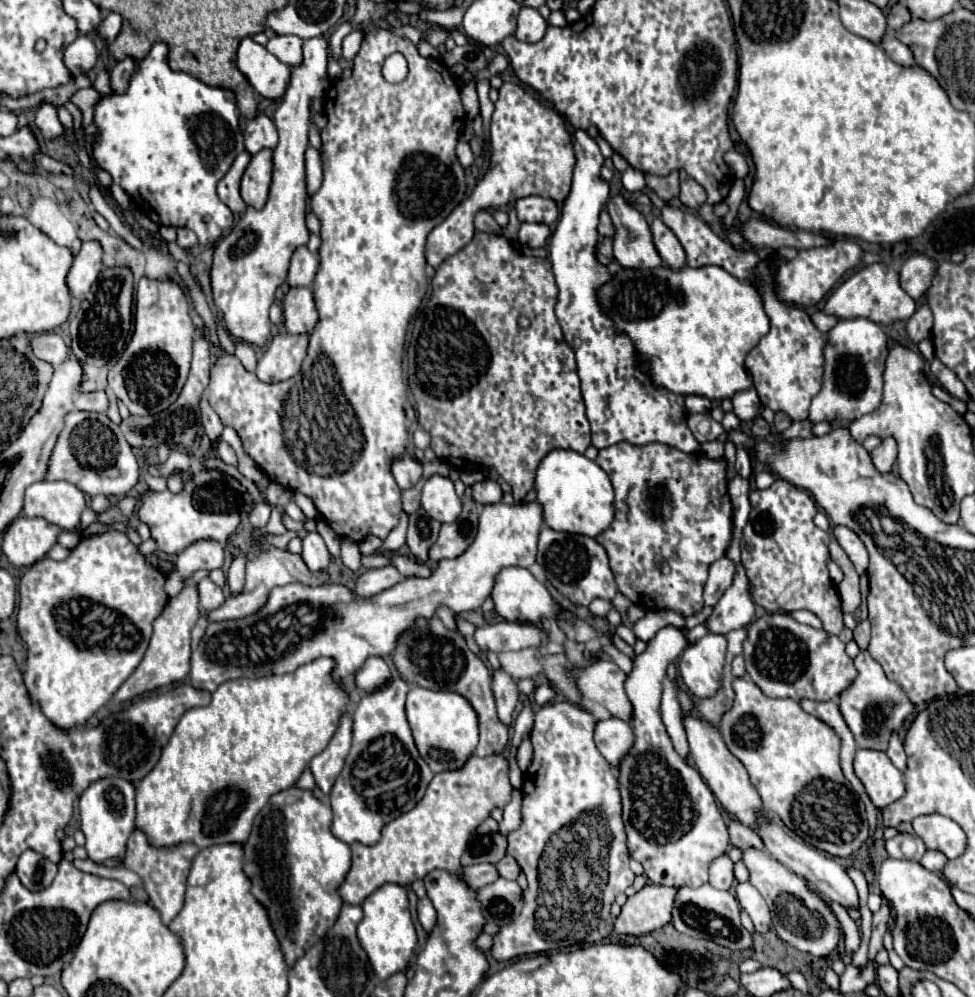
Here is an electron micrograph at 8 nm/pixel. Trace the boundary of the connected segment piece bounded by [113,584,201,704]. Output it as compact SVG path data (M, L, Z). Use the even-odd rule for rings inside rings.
M187 584L179 596L169 598L167 608L161 612L161 616L153 622L153 636L149 642L149 648L141 660L141 664L135 668L135 672L121 684L121 688L113 694L113 702L121 704L127 700L133 700L135 696L141 696L145 692L157 690L161 686L181 682L189 674L189 660L191 660L191 630L199 618L199 596L197 588L193 584Z

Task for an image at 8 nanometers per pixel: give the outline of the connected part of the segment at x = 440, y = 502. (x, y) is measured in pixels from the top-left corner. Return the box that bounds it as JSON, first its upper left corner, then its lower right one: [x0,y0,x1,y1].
[421,474,461,522]

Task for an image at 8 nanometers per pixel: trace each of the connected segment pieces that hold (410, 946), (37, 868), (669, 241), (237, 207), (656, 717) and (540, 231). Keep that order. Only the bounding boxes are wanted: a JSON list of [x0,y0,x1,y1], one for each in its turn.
[[357,884,417,980],[15,850,57,892],[651,216,685,270],[217,152,251,214],[617,626,729,888],[519,222,551,248]]

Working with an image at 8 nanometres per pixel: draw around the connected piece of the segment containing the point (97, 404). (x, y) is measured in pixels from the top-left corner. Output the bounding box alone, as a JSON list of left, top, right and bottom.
[77,392,107,412]

